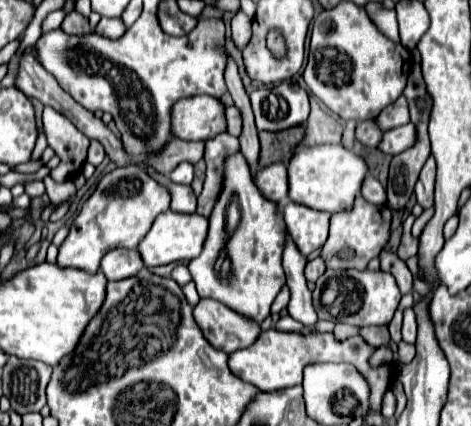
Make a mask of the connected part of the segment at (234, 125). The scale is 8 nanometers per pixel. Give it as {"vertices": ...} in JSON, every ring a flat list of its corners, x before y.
{"vertices":[[229,106,227,108,227,132,233,134,233,136,239,136,241,130,243,130,243,116,241,116,241,110,237,106]]}

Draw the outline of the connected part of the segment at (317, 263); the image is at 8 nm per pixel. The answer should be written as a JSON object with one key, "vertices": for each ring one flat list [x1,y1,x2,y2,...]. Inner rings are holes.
{"vertices":[[317,256,317,258,313,258,313,260,309,260,309,262,307,262,305,278,307,278,307,280,311,280,311,282,315,282,323,272,325,272,325,262,321,260,321,256]]}

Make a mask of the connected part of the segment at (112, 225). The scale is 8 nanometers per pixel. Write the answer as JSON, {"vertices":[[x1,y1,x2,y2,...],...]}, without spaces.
{"vertices":[[137,166,127,168,115,168,107,172,95,192,87,198,81,212,71,224,69,236,59,246,57,254,57,266,61,268,79,268,89,274,99,272,101,256,113,248,137,248,137,244,145,238,149,232,153,220,169,210,169,192,159,186,151,176,147,176]]}

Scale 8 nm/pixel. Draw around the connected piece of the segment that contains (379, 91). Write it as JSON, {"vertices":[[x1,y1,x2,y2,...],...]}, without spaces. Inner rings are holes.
{"vertices":[[341,2,331,10,323,10,315,18,309,62,303,78,309,90,343,120,361,122,375,118,387,104,401,96,409,68,409,50,387,40,361,6,353,2]]}

